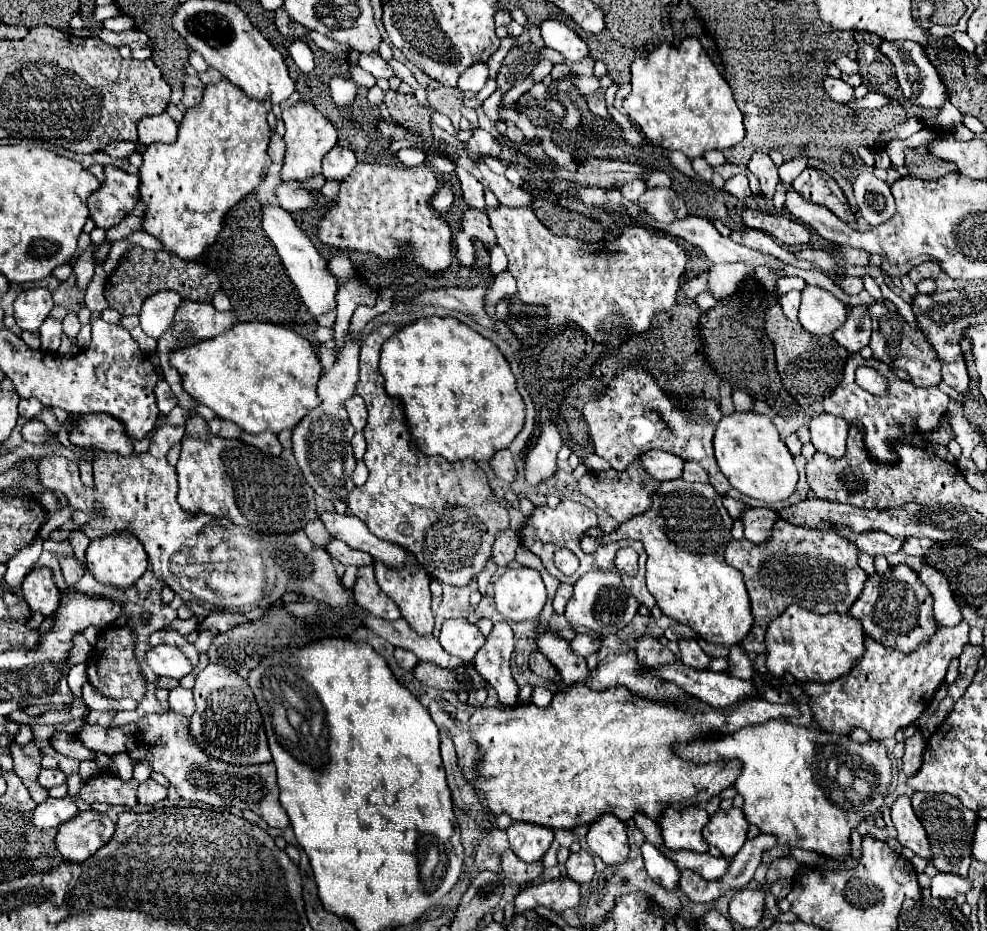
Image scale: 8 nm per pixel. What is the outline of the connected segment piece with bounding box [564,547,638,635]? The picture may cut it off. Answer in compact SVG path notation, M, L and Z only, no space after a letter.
M624 547L618 551L616 557L616 569L618 571L608 571L608 573L586 573L574 583L574 593L566 605L566 619L572 627L584 627L594 633L616 633L618 629L626 627L632 617L638 613L638 603L632 597L628 589L624 589L620 575L636 575L638 573L638 555L632 547Z

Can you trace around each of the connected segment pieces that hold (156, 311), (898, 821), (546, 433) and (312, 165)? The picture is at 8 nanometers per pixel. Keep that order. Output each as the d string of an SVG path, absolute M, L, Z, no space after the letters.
M160 291L144 301L140 311L140 327L148 337L162 337L166 331L174 327L174 317L178 307L182 305L182 297L176 291Z
M900 795L894 801L894 805L892 805L892 821L894 821L894 827L898 831L896 839L900 841L900 845L912 849L920 857L930 859L930 845L928 845L924 827L920 825L918 817L914 815L908 795Z
M542 413L540 417L542 417L542 435L540 435L536 447L528 453L526 467L524 467L524 477L534 487L556 475L556 471L558 471L556 453L564 445L558 435L556 425L548 419L548 415Z
M298 101L294 107L284 111L282 121L286 125L286 133L284 133L286 155L284 155L280 179L282 181L306 181L312 175L318 175L322 171L324 155L338 141L338 133L334 129L334 125L326 117L322 117L310 103L302 103L302 101Z

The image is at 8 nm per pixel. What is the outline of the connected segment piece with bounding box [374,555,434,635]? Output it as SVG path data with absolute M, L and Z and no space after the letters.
M412 555L408 557L406 565L402 569L388 569L384 567L382 563L374 563L374 575L376 575L376 581L380 585L380 589L390 597L394 599L394 603L400 607L402 611L402 617L408 621L408 625L420 633L420 635L432 635L432 629L434 629L434 615L430 611L430 577L428 573L418 565L416 559L412 559Z

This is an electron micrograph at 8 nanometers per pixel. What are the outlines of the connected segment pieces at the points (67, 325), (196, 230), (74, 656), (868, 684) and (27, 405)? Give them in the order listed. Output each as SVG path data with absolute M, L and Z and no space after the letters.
M70 311L70 313L64 317L62 323L64 323L64 333L66 333L70 339L74 339L74 337L78 335L78 331L80 331L80 321L78 321L76 313Z
M220 81L218 85L206 85L204 97L200 105L188 109L184 121L178 129L178 139L174 145L152 143L144 149L144 163L140 167L140 197L146 205L142 231L156 237L162 243L162 249L180 255L180 259L194 261L198 259L220 235L222 223L230 207L242 201L248 193L252 193L264 175L264 169L270 167L270 157L266 153L270 141L268 115L270 101L256 101L244 95L242 89L232 85L230 81Z
M74 633L74 637L72 637L72 649L70 649L70 657L68 657L68 665L86 663L90 651L92 651L92 645L88 645L84 633Z
M964 621L952 629L940 625L928 643L920 643L918 649L908 655L866 637L866 651L850 669L846 679L840 677L828 683L800 683L802 691L810 699L812 727L840 737L850 737L856 727L868 731L872 739L894 737L898 729L912 725L926 711L936 689L944 681L950 661L960 657L964 645L968 643L968 631L970 625Z
M28 399L28 401L20 401L20 415L22 417L26 417L26 419L34 419L38 413L42 411L42 405L40 405L40 401L36 401L36 399Z

